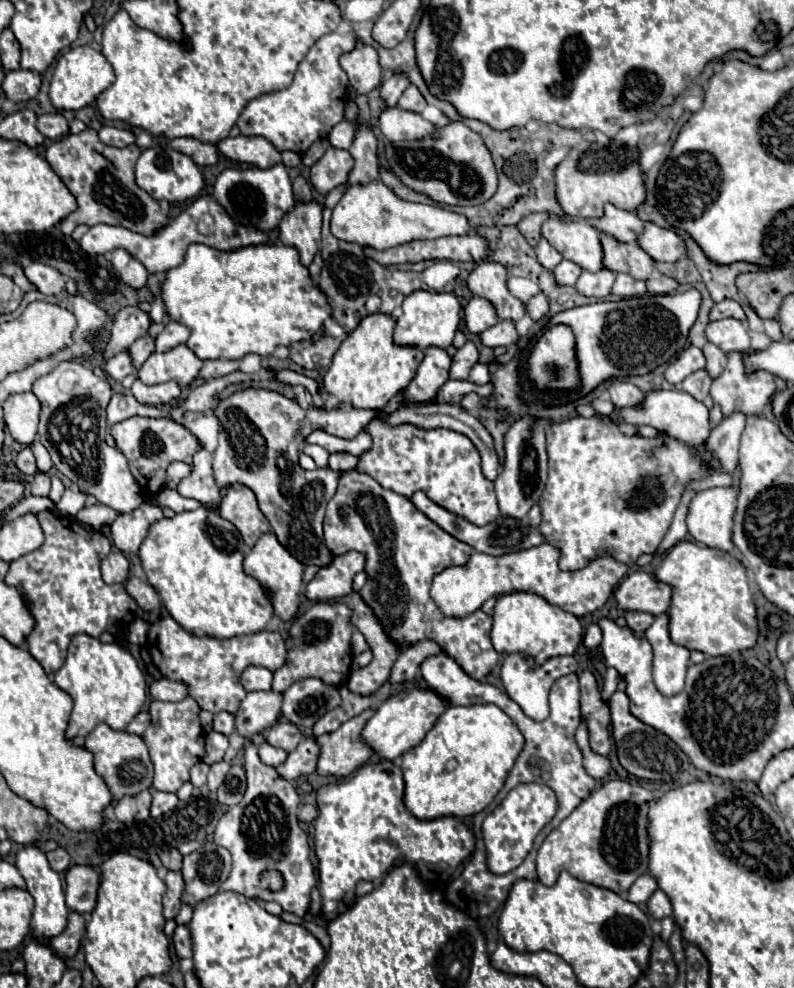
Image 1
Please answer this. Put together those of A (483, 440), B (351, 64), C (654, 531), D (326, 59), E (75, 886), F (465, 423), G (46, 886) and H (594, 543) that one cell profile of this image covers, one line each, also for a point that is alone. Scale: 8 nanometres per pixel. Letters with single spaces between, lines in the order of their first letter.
A F
B
C H
D
E
G

